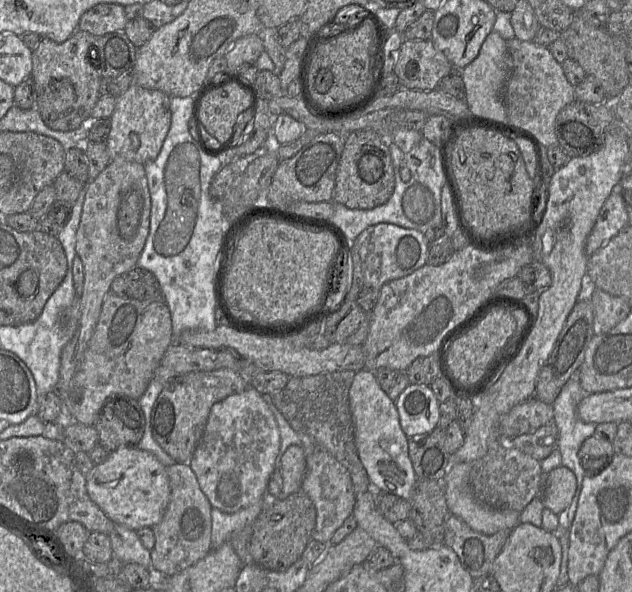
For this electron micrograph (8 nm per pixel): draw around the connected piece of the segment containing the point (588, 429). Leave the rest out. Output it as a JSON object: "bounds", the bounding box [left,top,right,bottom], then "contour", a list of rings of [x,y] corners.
{"bounds":[552,369,596,536],"contour":[[[577,369],[571,374],[568,381],[564,384],[559,395],[556,397],[555,401],[552,404],[554,410],[553,423],[556,425],[559,431],[557,449],[561,453],[561,464],[562,466],[570,469],[577,479],[577,490],[575,492],[571,504],[566,510],[557,515],[559,520],[558,525],[566,529],[565,533],[567,533],[568,536],[570,526],[575,517],[576,509],[578,506],[578,499],[582,488],[583,479],[585,476],[589,476],[586,470],[584,470],[584,468],[581,465],[578,452],[584,440],[594,435],[594,431],[596,428],[595,423],[588,423],[582,421],[578,416],[577,412],[579,402],[588,394],[589,393],[586,392],[580,384],[580,372],[579,369]]]}

